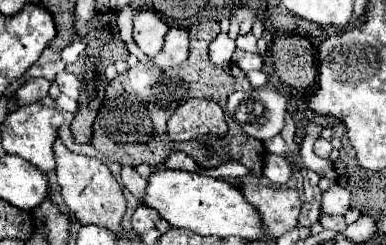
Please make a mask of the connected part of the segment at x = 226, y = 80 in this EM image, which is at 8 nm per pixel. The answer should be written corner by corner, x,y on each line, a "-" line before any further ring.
200,21
190,31
190,57
184,65
172,69
160,69
156,65
138,63
136,67
118,73
106,87
106,95
98,109
98,117
94,121
92,145
106,159
116,161
120,165
136,167
138,163
160,165
172,151
178,151
178,143
174,143
166,135
166,121
178,107
178,103
192,97
208,97
214,99
220,107
226,105
226,97
238,89
252,89
246,73
236,63
214,65
208,57
208,45
220,33
218,21

